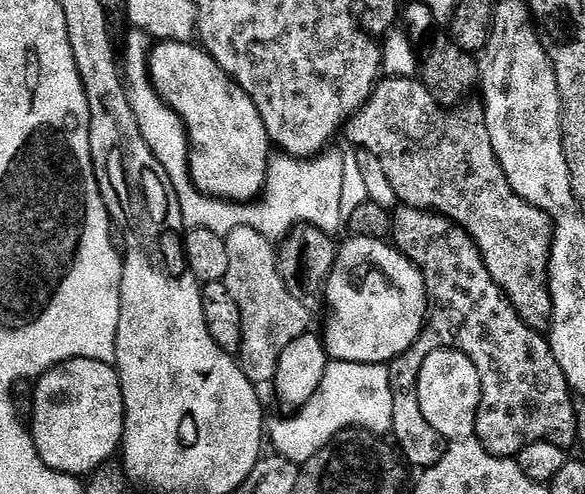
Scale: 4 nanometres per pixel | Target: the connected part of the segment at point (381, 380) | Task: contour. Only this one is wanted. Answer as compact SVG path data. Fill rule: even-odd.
M332 361L324 377L320 380L319 392L311 403L293 421L284 421L276 430L271 430L270 441L281 454L296 455L307 449L319 451L340 432L341 429L359 427L364 431L379 430L380 411L382 405L376 401L376 393L380 393L386 384L386 369L380 363L363 361ZM313 404L313 405L312 405ZM328 408L328 409L324 409Z

